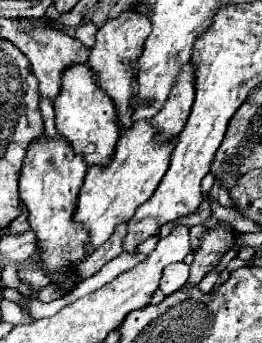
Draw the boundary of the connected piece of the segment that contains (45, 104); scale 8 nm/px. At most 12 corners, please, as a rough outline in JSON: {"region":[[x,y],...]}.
{"region":[[40,98],[46,124],[46,138],[54,138],[54,108],[48,98]]}

